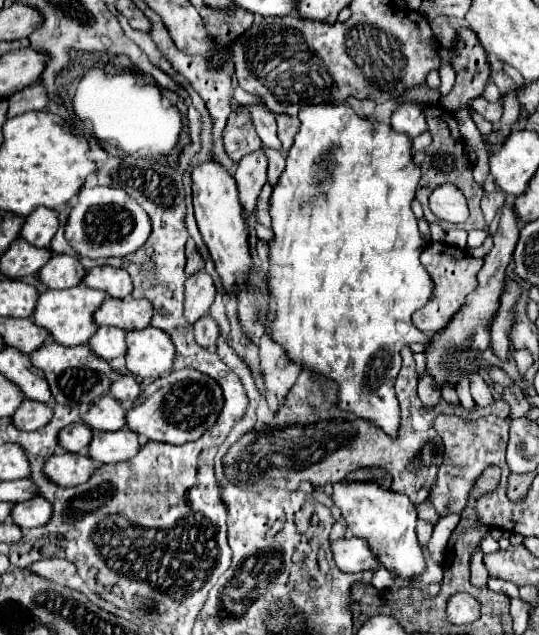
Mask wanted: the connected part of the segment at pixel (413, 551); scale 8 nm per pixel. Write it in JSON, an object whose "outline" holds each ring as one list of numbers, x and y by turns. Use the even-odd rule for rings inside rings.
{"outline":[[340,481,332,489,332,501,340,507,350,535,366,539,380,563,396,571,396,577,410,579,424,571,424,557,416,539,416,509,408,497,382,489,374,481]]}

